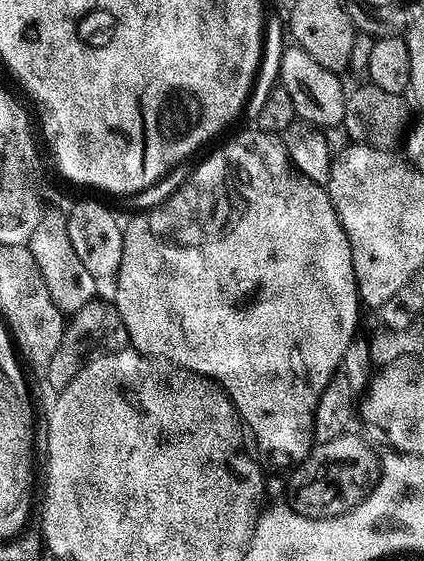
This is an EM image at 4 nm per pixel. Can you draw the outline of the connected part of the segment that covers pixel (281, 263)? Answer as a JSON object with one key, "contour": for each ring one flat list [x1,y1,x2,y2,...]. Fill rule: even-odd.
{"contour":[[241,131,236,134,241,144,239,155,245,158,247,163,251,163,254,169,247,178,246,194,251,195,249,213,245,213,245,221,241,221,241,225,233,229,233,237,225,237,221,245,209,245,209,249,165,249,161,241,153,241,153,237,149,237,149,229,145,229,145,221,139,220,136,215,130,216,129,221,126,220,123,225,123,259,119,263,119,271,115,278,117,290,114,291,112,300,123,319,123,327,127,327,129,344,132,348,147,357,156,357,181,365,184,369,190,369,217,382,233,401,238,416,251,434,252,444,254,441,261,448,262,455,273,465,296,467,313,450,315,407,319,407,323,387,327,387,327,383,331,383,331,379,338,376,342,368,343,355,347,355,347,347,351,347,351,343,358,336,357,320,361,317,363,306,361,298,357,296,357,280,351,263,351,243,347,243,343,223,339,223,339,215,331,203,328,188,307,179,307,175,294,169,280,140,269,135,253,133],[260,161,269,169,257,167,260,166]]}

